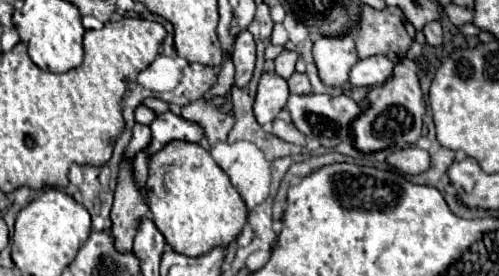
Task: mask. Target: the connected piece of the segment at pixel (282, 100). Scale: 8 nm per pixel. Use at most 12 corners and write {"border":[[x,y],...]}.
{"border":[[276,73],[258,83],[254,115],[260,125],[286,105],[288,83]]}

